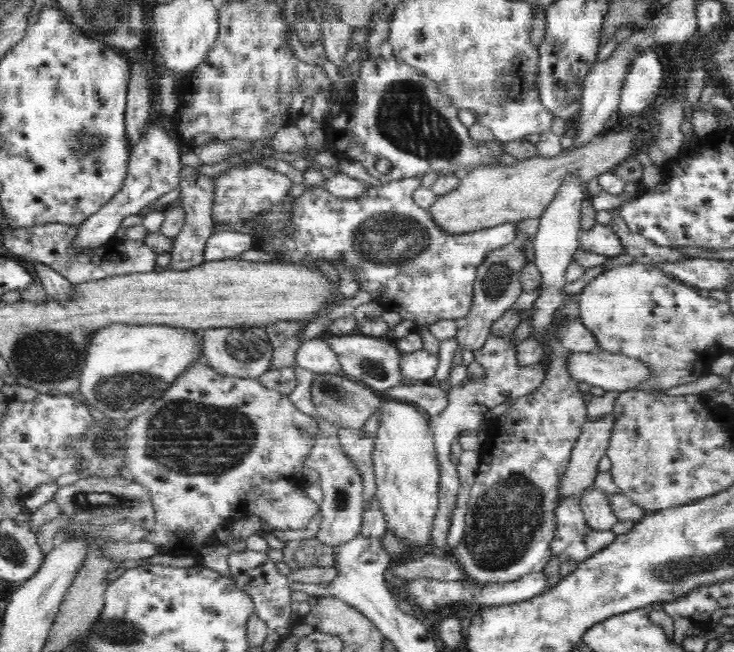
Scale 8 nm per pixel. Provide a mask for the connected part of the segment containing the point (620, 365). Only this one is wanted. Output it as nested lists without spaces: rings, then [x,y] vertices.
[[[602,351],[568,356],[567,372],[572,381],[592,384],[609,393],[628,391],[649,377],[649,369],[638,359]]]

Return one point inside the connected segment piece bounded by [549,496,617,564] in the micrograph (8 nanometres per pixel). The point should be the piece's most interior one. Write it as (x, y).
(574, 539)

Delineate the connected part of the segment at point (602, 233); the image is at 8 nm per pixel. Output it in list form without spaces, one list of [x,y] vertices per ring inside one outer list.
[[[597,222],[588,231],[580,230],[578,249],[592,251],[596,254],[605,254],[609,257],[624,254],[624,246],[622,246],[620,237],[610,227]]]

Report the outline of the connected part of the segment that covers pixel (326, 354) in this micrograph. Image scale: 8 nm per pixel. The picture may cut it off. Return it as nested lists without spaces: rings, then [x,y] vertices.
[[[320,337],[301,344],[296,352],[295,364],[304,370],[310,370],[313,374],[342,374],[343,372],[334,349],[330,349],[324,338]]]

